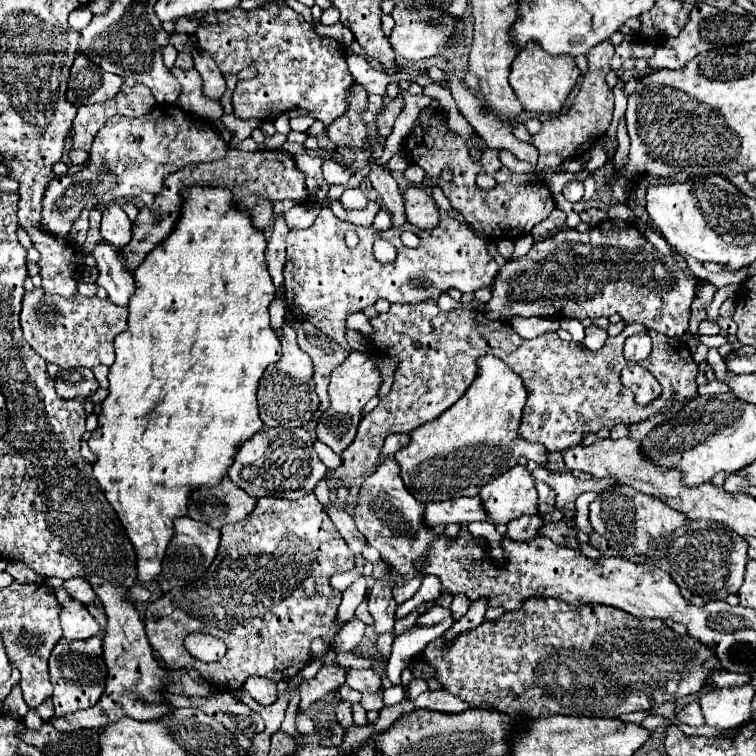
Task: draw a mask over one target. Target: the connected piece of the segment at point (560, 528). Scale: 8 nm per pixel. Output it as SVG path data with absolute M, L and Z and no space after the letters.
M559 521L559 523L545 523L539 531L539 535L547 535L549 539L553 539L559 545L567 545L571 549L579 549L577 545L577 533L575 533L575 523L573 521Z

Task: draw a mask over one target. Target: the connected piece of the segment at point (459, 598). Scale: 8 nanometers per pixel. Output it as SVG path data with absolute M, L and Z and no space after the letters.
M456 595L451 603L451 613L453 613L453 619L457 621L460 619L465 613L467 613L471 602L465 595Z

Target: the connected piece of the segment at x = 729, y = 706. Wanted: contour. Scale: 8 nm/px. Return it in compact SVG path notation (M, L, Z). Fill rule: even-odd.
M751 683L739 687L715 687L699 699L705 723L717 729L735 729L747 723L753 717L753 695L755 687Z

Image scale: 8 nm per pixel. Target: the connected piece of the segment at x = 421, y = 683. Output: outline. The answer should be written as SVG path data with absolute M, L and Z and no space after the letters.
M413 678L408 685L408 692L406 697L414 699L421 693L429 689L427 682L421 678Z

